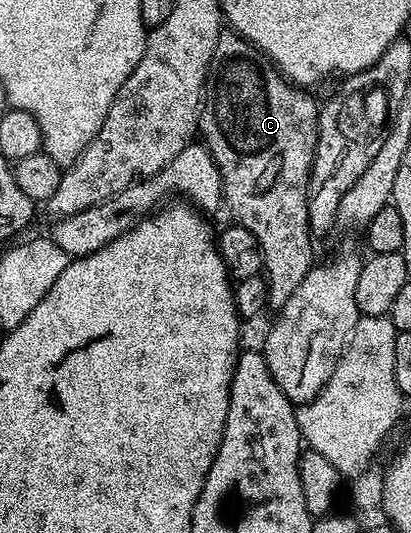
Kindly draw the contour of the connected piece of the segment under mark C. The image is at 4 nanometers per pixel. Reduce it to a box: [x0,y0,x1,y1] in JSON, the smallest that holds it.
[199,30,320,310]

